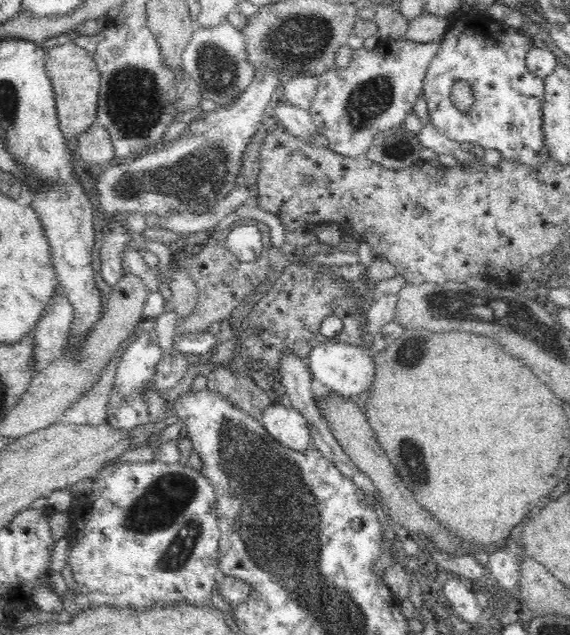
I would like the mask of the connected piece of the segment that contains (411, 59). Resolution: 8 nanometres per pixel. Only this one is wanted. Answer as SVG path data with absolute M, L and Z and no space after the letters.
M405 38L379 40L374 49L365 47L353 52L353 60L347 68L335 67L320 74L317 94L313 99L310 115L320 134L328 140L327 149L349 158L365 158L367 149L373 144L373 138L382 133L389 138L389 130L403 125L407 114L413 111L417 98L424 89L424 78L428 66L441 50L441 41L413 42Z

